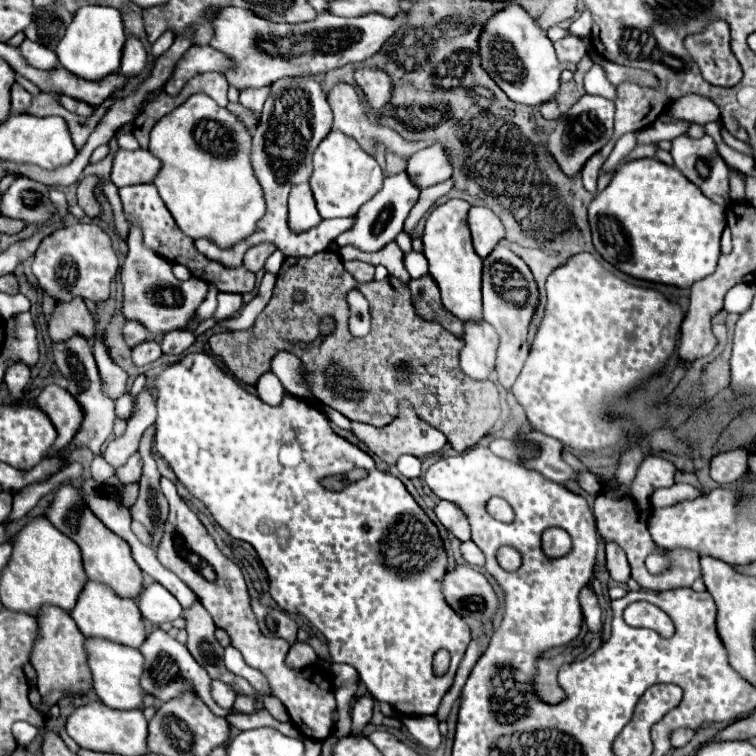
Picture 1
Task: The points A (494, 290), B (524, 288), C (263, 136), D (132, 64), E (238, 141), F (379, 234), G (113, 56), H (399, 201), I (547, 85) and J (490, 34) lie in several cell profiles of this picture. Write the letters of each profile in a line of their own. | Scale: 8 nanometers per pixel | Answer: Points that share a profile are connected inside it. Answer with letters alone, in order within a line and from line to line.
A B
C
D
E
F H
G
I J

